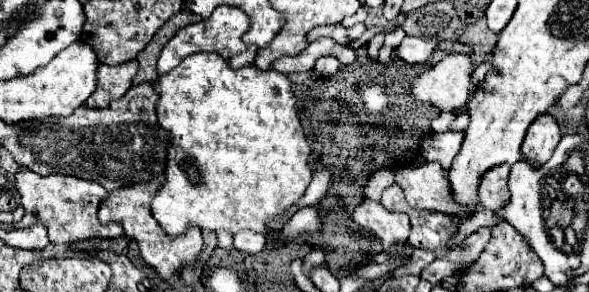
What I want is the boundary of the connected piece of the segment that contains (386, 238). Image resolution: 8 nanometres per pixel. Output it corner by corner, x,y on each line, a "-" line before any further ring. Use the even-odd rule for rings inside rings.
364,199
352,213
352,219
368,229
372,235
380,237
384,251
390,251
396,243
404,243
410,233
410,221
404,213
386,211
380,203

